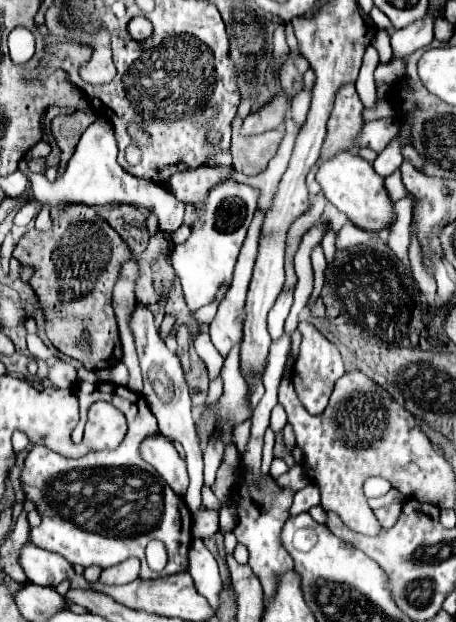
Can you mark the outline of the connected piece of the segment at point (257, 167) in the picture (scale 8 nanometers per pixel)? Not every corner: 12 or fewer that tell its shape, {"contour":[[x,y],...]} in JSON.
{"contour":[[235,118],[233,168],[247,176],[263,172],[277,154],[283,130],[243,136]]}

